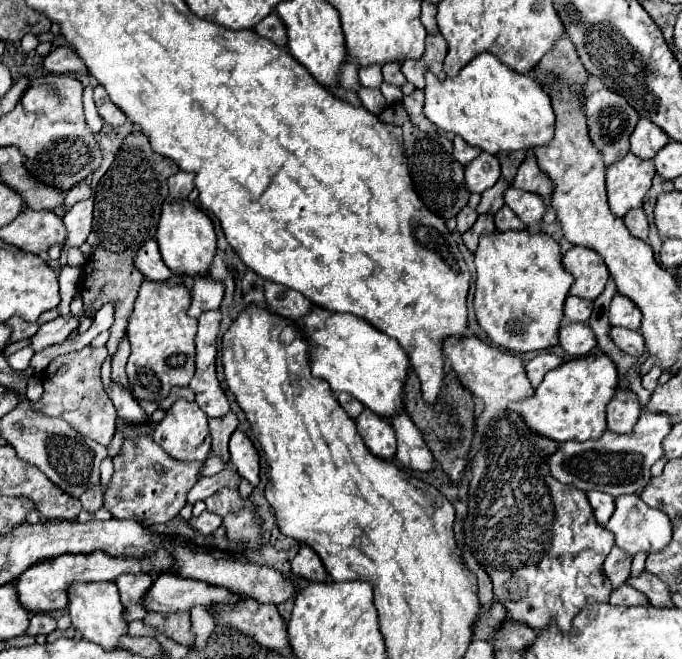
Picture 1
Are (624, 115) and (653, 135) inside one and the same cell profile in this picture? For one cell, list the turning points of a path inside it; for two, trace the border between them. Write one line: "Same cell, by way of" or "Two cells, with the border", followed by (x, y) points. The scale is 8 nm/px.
Two cells, with the border (630, 152), (630, 135), (632, 135), (632, 133), (634, 132), (634, 129), (636, 128), (636, 125), (638, 124), (638, 121), (641, 118)

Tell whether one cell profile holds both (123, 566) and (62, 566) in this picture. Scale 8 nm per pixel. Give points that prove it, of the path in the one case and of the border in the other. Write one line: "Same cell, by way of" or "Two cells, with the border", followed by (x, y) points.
Same cell, by way of (78, 576)

